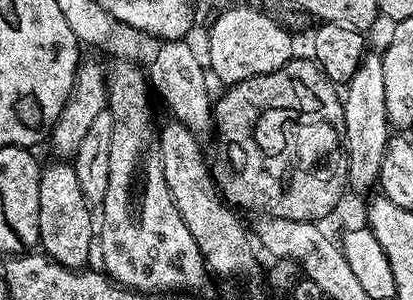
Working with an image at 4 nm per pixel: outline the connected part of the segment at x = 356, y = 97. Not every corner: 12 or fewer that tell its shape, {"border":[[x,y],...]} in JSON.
{"border":[[364,53],[345,84],[347,180],[378,183],[389,137],[385,68]]}

